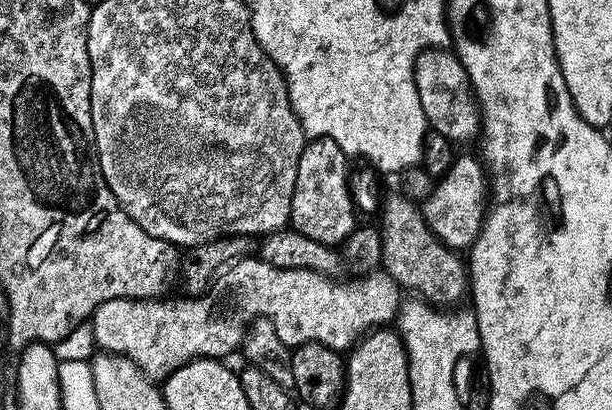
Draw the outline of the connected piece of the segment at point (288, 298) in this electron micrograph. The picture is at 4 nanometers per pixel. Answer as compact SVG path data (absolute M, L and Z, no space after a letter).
M246 257L238 259L225 267L224 275L225 291L227 294L233 295L234 305L237 307L245 306L250 311L250 316L269 319L275 325L275 333L279 333L279 341L283 341L291 349L302 343L318 343L324 347L331 348L333 351L348 352L361 336L368 334L374 329L381 329L386 325L392 324L396 320L397 313L400 311L403 302L403 289L390 275L385 274L384 270L381 269L374 271L371 275L362 275L354 278L352 280L354 283L341 283L342 280L340 278L329 278L326 275L313 271L311 268L276 268L271 262L266 262L260 257Z

